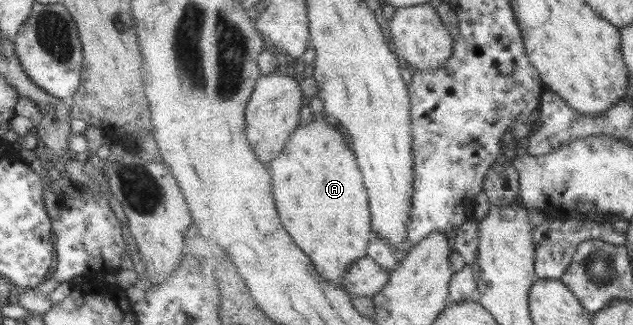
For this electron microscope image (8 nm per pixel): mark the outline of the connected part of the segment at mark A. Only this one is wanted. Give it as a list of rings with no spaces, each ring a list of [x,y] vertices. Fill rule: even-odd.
[[[317,114],[312,120],[300,125],[291,134],[287,145],[278,158],[270,163],[273,176],[275,203],[284,228],[293,236],[295,243],[313,260],[317,271],[329,281],[345,284],[345,274],[352,263],[364,258],[374,236],[371,198],[364,182],[363,171],[354,150],[346,144],[341,129],[333,125],[326,114]]]

